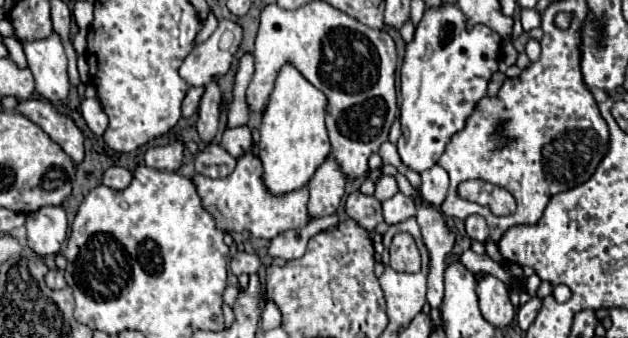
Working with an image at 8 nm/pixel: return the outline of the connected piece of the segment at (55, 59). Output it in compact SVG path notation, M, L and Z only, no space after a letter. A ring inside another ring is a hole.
M57 33L47 39L21 41L29 61L29 69L35 77L35 91L51 103L57 103L69 93L67 55Z

